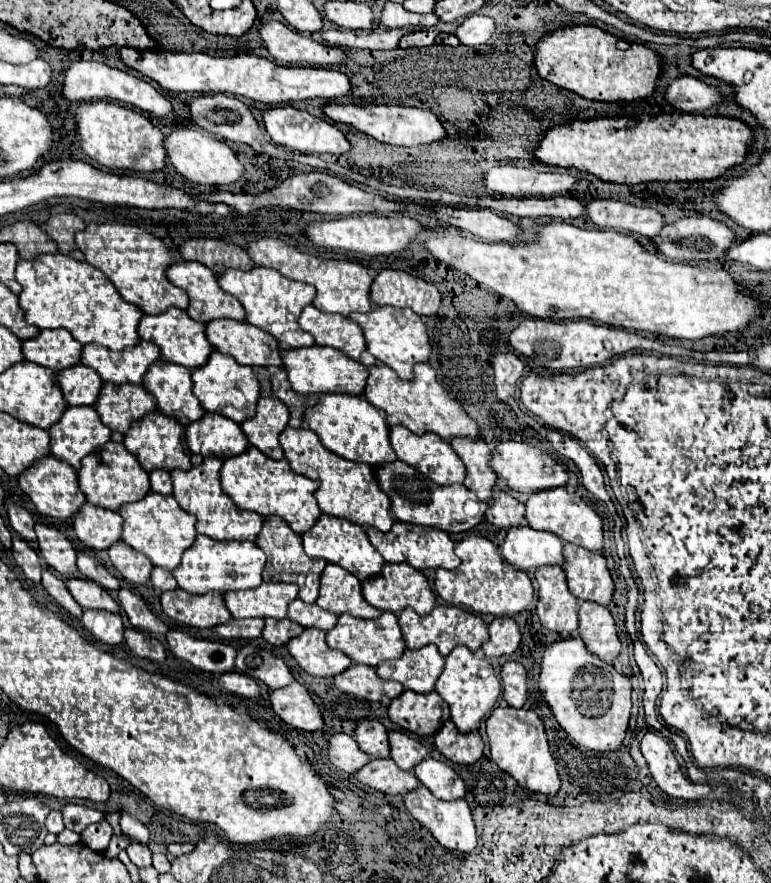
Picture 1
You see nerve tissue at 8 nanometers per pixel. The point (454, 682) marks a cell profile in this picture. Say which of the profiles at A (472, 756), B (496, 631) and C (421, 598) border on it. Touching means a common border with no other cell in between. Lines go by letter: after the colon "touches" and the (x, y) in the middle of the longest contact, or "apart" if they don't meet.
A: touches (459, 730)
B: touches (485, 656)
C: apart

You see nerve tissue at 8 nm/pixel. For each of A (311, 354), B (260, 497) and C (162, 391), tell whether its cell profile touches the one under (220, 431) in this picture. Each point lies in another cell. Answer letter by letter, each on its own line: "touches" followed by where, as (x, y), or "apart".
A: apart
B: touches (237, 454)
C: touches (196, 420)

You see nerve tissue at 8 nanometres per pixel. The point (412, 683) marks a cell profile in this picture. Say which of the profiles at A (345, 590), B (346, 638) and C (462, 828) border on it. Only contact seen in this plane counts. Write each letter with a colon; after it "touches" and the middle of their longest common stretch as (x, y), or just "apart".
A: apart
B: touches (391, 659)
C: apart

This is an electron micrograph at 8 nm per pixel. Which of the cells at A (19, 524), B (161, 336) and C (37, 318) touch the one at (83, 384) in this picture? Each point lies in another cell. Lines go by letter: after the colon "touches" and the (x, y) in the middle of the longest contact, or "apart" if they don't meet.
A: apart
B: apart
C: apart

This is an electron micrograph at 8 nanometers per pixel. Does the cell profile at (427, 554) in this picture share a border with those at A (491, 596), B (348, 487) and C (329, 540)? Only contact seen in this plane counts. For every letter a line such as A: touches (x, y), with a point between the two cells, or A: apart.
A: touches (457, 556)
B: touches (380, 530)
C: touches (374, 547)

